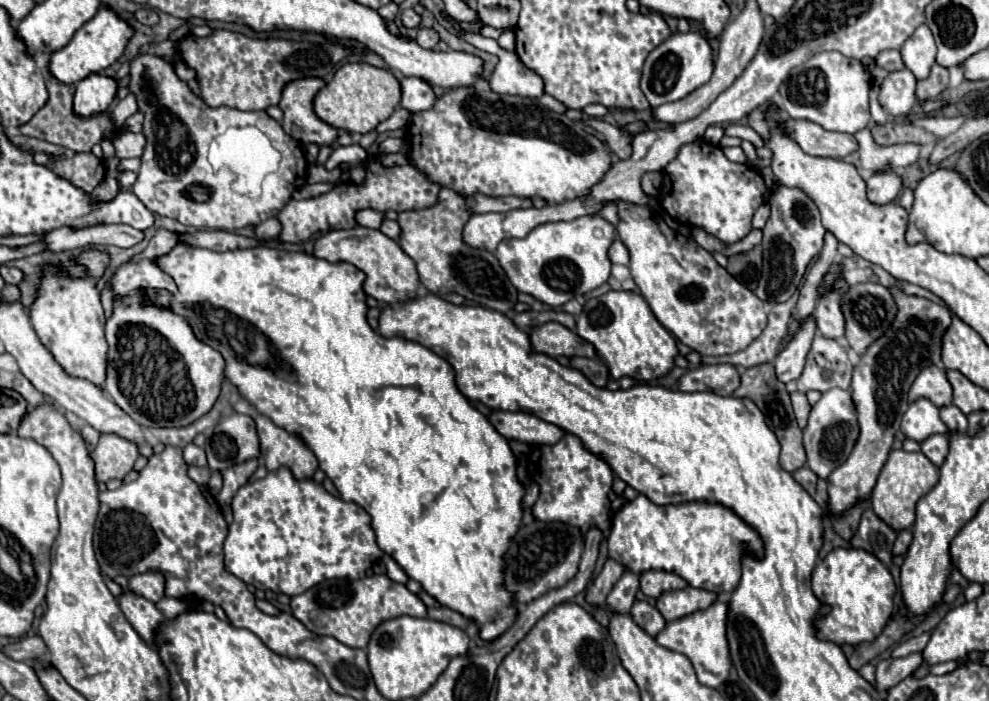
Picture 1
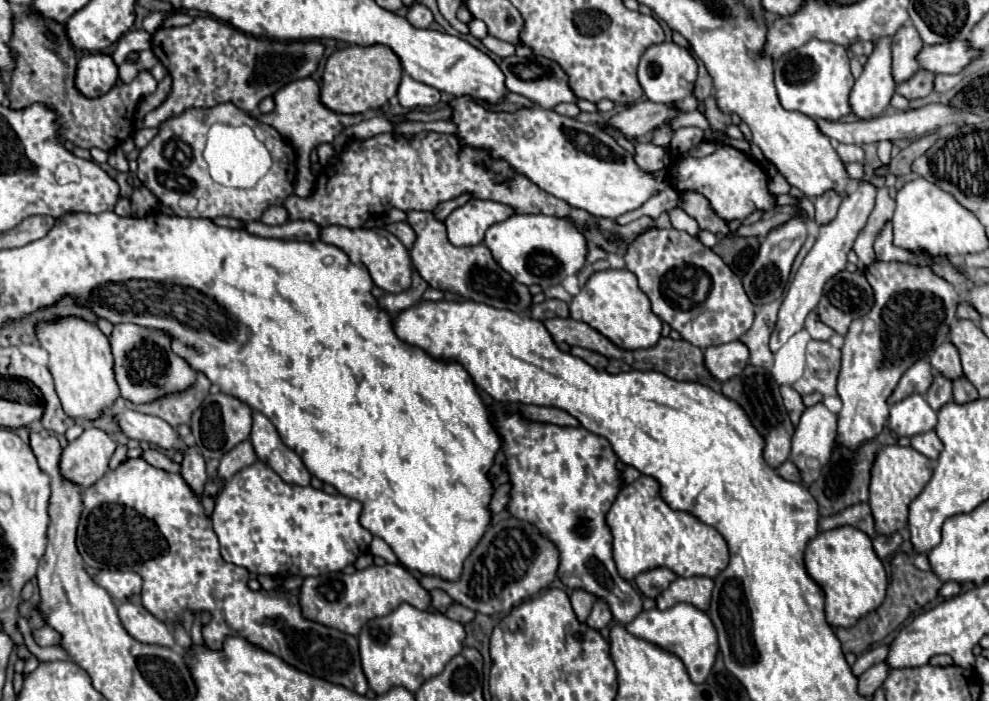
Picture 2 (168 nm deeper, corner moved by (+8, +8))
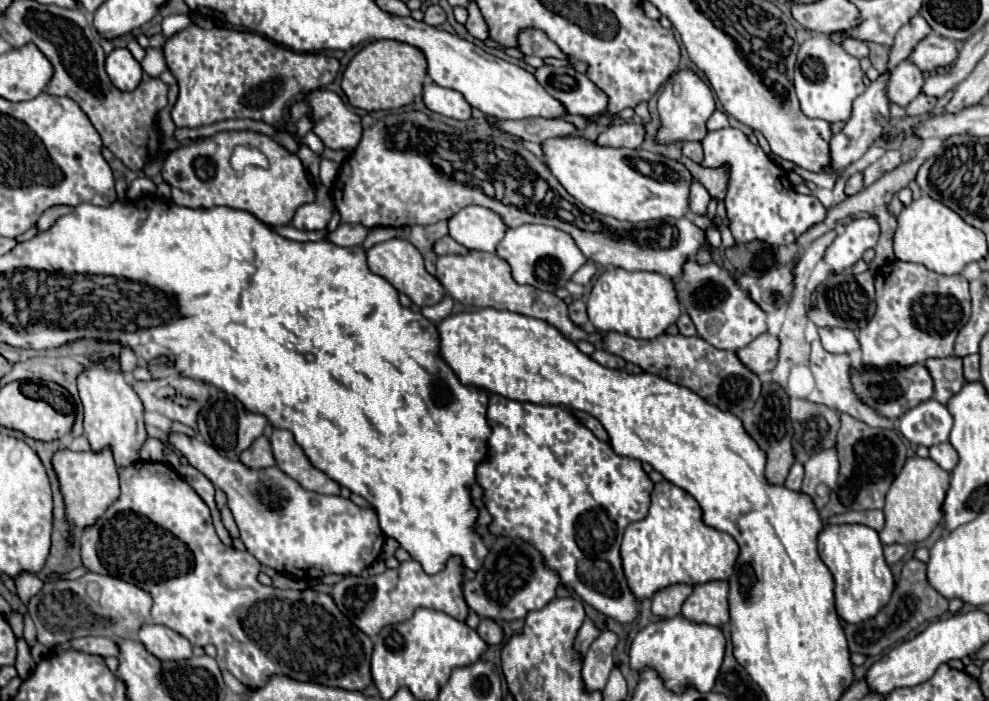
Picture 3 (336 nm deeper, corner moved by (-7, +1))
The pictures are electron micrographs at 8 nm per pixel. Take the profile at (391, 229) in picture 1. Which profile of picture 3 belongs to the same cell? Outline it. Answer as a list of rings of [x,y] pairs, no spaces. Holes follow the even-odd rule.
[[[452,237],[438,239],[434,249],[436,249],[438,255],[466,255],[468,253],[468,249],[464,245],[460,245],[460,243],[456,243]]]

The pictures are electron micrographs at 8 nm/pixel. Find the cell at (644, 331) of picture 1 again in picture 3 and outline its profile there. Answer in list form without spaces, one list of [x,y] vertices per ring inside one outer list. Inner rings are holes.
[[[608,269],[596,279],[588,295],[588,317],[600,333],[618,331],[636,339],[654,339],[680,317],[674,281],[666,275],[650,271]]]

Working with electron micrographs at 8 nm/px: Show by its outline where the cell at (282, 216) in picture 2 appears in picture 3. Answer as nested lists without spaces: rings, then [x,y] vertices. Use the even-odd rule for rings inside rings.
[[[318,185],[316,199],[312,203],[298,207],[298,211],[292,219],[292,225],[300,231],[326,229],[328,221],[332,219],[332,211],[334,211],[334,203],[332,203],[330,189],[324,187],[324,185]]]

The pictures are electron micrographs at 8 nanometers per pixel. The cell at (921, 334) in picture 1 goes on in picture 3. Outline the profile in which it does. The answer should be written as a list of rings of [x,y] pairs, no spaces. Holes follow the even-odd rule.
[[[892,261],[876,271],[876,313],[858,333],[862,347],[862,365],[908,367],[924,363],[930,357],[948,357],[954,353],[954,339],[970,319],[970,291],[964,275],[938,275],[918,263]]]

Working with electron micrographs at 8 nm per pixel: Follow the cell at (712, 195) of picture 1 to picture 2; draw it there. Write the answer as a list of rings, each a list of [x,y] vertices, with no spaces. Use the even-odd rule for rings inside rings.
[[[731,146],[719,148],[715,154],[703,156],[703,158],[693,158],[693,156],[679,158],[669,168],[669,176],[675,180],[677,192],[703,194],[709,200],[713,212],[721,216],[725,222],[745,220],[755,210],[773,208],[771,194],[767,192],[767,182],[769,182],[767,174],[745,152],[735,150]]]

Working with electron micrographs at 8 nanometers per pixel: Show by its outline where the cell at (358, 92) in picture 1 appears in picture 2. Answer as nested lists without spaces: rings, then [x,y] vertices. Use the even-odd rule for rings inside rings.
[[[347,46],[333,52],[325,64],[321,102],[339,114],[365,114],[367,110],[377,110],[397,94],[401,70],[399,58],[385,46]]]

